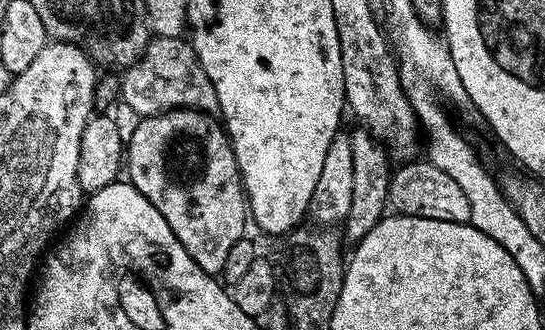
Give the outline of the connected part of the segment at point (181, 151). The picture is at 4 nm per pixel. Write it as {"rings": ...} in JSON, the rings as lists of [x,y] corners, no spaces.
{"rings":[[[182,109],[144,116],[127,144],[127,179],[147,201],[151,201],[151,205],[155,205],[155,209],[159,209],[159,213],[163,213],[163,221],[171,225],[171,233],[175,233],[183,249],[187,249],[195,265],[208,275],[220,273],[231,245],[246,238],[247,200],[241,186],[241,174],[224,126],[212,114]]]}

